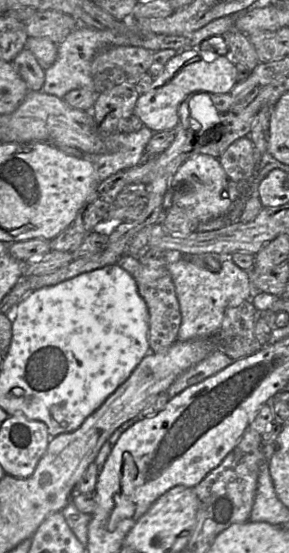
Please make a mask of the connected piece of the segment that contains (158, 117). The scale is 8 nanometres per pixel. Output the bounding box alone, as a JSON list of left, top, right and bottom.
[134,47,237,133]

